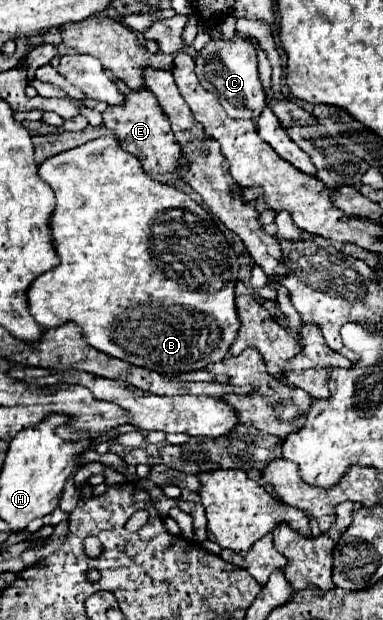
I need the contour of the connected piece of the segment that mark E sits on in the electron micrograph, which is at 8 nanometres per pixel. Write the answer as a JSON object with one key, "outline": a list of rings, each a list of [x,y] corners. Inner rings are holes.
{"outline":[[[114,78],[114,82],[116,82],[118,90],[122,94],[126,94],[126,102],[108,106],[102,112],[102,126],[108,128],[118,138],[120,146],[126,152],[132,152],[134,156],[138,156],[138,160],[142,162],[144,170],[150,176],[158,176],[158,174],[164,174],[164,172],[176,172],[180,164],[184,166],[186,160],[182,160],[182,156],[180,156],[180,146],[172,136],[170,122],[164,116],[162,108],[158,106],[154,94],[148,88],[132,90],[122,80],[116,80],[116,78]]]}

